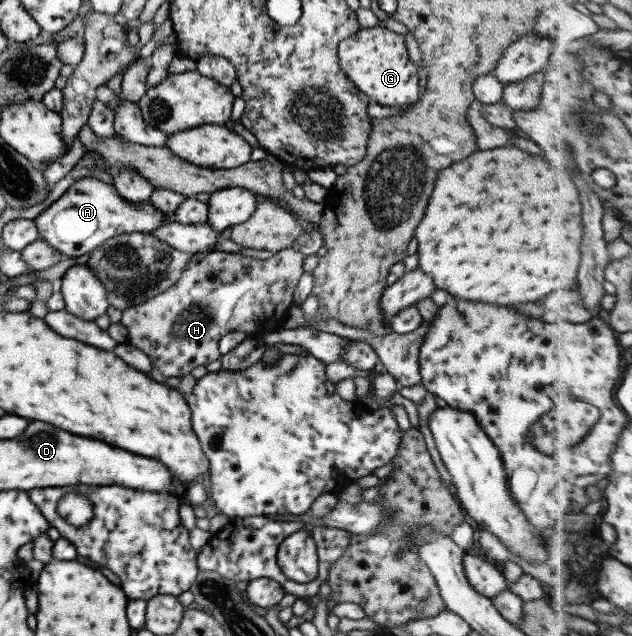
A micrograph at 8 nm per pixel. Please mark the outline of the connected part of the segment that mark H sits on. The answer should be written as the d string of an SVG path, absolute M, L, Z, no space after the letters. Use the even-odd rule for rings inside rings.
M285 248L284 250L279 250L276 254L269 256L263 260L257 258L252 258L248 256L241 256L229 252L218 252L218 251L209 251L209 252L199 252L193 254L189 258L185 270L181 272L181 276L175 284L171 284L169 288L163 290L159 294L156 294L153 298L149 298L137 304L136 306L129 306L122 311L121 314L121 324L125 327L127 331L126 342L133 345L135 348L142 350L147 357L149 357L149 362L151 363L151 368L149 368L149 376L155 380L155 382L164 383L166 378L179 378L190 374L190 370L195 368L195 366L201 366L201 364L206 365L212 360L217 360L217 357L220 355L218 351L218 342L219 337L223 334L227 334L233 329L237 331L243 331L248 337L261 338L263 335L268 335L274 332L283 329L286 317L288 316L288 311L291 306L294 305L293 300L293 290L297 284L299 277L303 274L303 259L304 255L299 252L295 252L292 248Z

